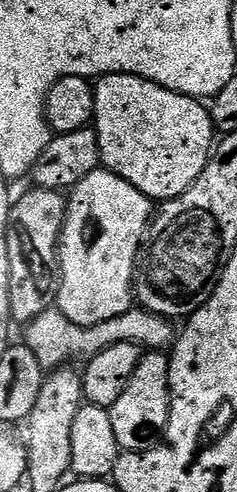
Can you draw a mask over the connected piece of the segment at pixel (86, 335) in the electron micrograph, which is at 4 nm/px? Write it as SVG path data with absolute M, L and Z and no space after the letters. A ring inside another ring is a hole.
M49 306L41 316L35 317L25 327L26 338L24 344L30 348L38 359L39 366L46 372L65 367L72 358L78 356L82 360L93 358L98 352L104 351L114 344L129 342L148 352L160 352L171 347L174 342L173 323L167 318L160 318L143 308L133 308L122 312L122 316L114 316L114 320L103 321L102 324L92 326L78 326L67 320L59 307Z

